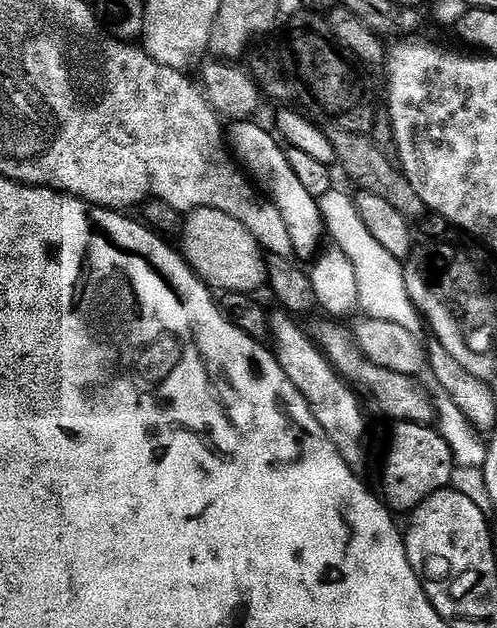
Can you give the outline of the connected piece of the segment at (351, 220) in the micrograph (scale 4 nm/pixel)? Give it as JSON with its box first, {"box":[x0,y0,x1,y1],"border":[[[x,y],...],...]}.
{"box":[318,186,424,337],"border":[[[338,186],[331,188],[334,196],[324,194],[318,200],[318,209],[322,215],[322,223],[328,236],[332,239],[332,244],[338,247],[348,256],[352,262],[353,269],[356,270],[356,281],[359,287],[359,309],[367,317],[372,319],[382,319],[384,322],[396,323],[397,326],[404,327],[405,330],[414,336],[421,337],[422,328],[424,332],[424,319],[422,313],[415,308],[412,298],[408,294],[408,286],[406,285],[406,274],[404,271],[403,261],[392,258],[392,254],[388,254],[388,250],[384,250],[384,246],[380,246],[380,242],[376,242],[376,238],[372,238],[368,226],[364,226],[364,218],[360,218],[358,206],[352,196],[348,196],[345,191]]]}

